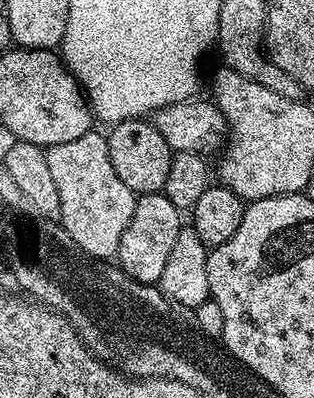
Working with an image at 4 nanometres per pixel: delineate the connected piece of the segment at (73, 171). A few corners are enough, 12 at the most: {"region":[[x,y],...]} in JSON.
{"region":[[100,130],[46,150],[59,220],[112,260],[137,196]]}

